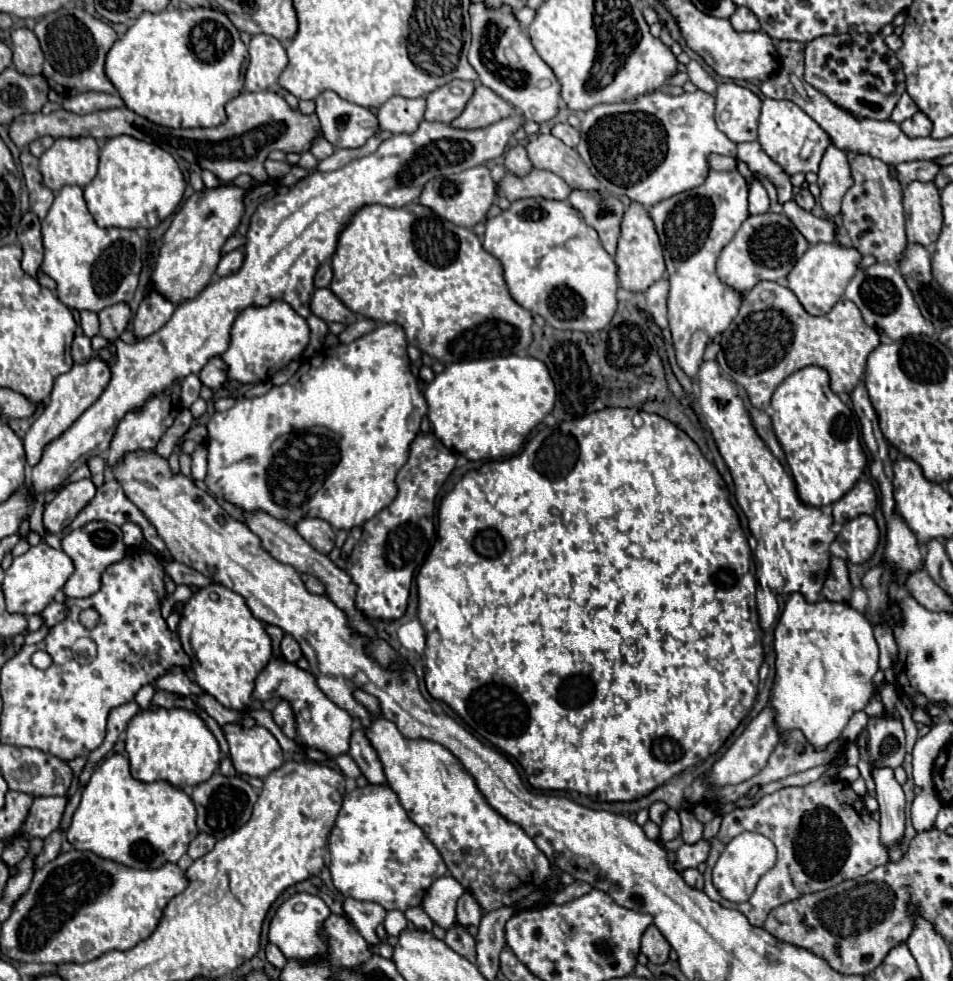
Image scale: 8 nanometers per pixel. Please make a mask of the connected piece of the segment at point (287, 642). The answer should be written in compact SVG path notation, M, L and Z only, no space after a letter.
M285 634L285 638L283 638L283 642L281 642L281 654L283 654L283 658L285 658L287 662L291 662L291 664L295 664L295 662L303 656L299 644L297 644L291 636L287 636L287 634Z

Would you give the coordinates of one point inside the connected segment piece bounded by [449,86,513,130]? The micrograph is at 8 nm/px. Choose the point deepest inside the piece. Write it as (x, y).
(485, 107)

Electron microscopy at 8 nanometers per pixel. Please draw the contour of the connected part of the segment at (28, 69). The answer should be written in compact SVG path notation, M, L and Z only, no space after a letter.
M17 28L11 32L11 50L13 50L13 66L21 74L41 74L43 52L37 36L29 28Z

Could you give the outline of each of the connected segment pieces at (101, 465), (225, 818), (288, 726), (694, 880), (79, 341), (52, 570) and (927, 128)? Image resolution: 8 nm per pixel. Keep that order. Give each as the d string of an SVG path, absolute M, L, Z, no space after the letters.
M91 456L87 460L87 466L91 470L91 480L95 486L103 484L103 472L105 472L105 460L101 456Z
M215 772L207 782L199 784L191 790L191 798L193 798L193 804L197 808L199 830L221 840L221 838L229 836L231 832L235 832L237 828L241 828L241 824L245 824L249 820L253 804L257 800L257 794L243 778L239 778L239 776L227 778L219 772Z
M281 700L277 706L275 706L275 710L273 710L273 720L275 720L275 724L283 730L283 734L287 736L287 738L295 738L295 716L293 716L293 710L291 710L291 706L289 706L289 702L287 700Z
M687 868L685 872L681 872L681 876L689 886L703 886L703 874L697 868Z
M77 334L73 340L73 346L71 346L71 356L73 356L75 364L89 362L95 356L95 350L91 348L91 340L83 334Z
M45 542L31 546L23 556L17 556L13 564L5 570L5 578L1 582L1 590L5 594L7 610L13 614L41 614L43 608L53 602L57 590L63 588L67 578L73 574L73 562L63 550L55 550Z
M917 112L915 116L907 118L907 120L901 124L901 130L903 130L907 136L913 136L913 138L929 136L929 134L931 134L931 122L929 122L929 118L927 118L923 112Z

